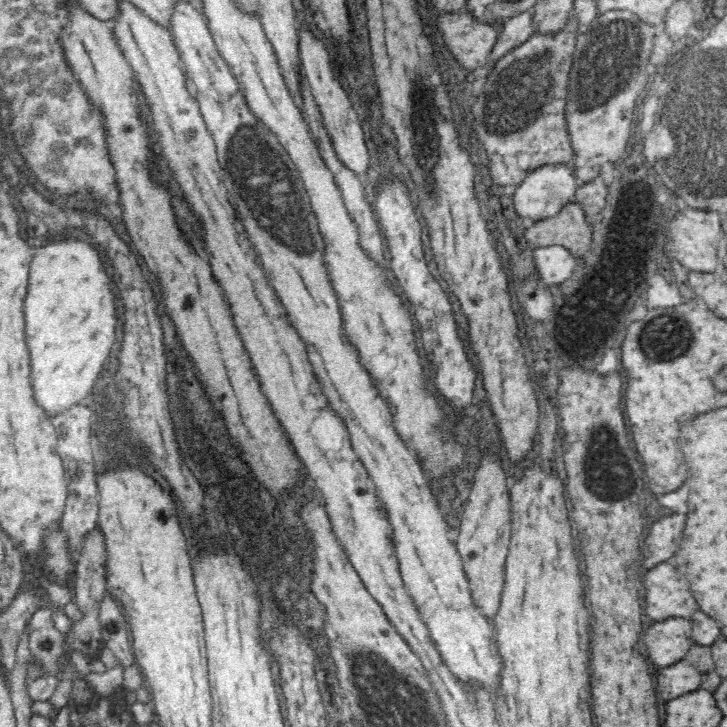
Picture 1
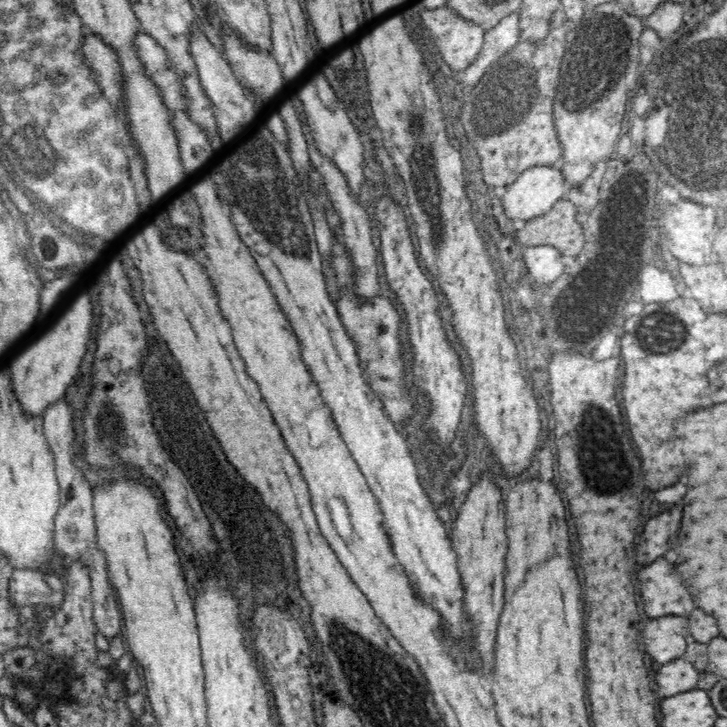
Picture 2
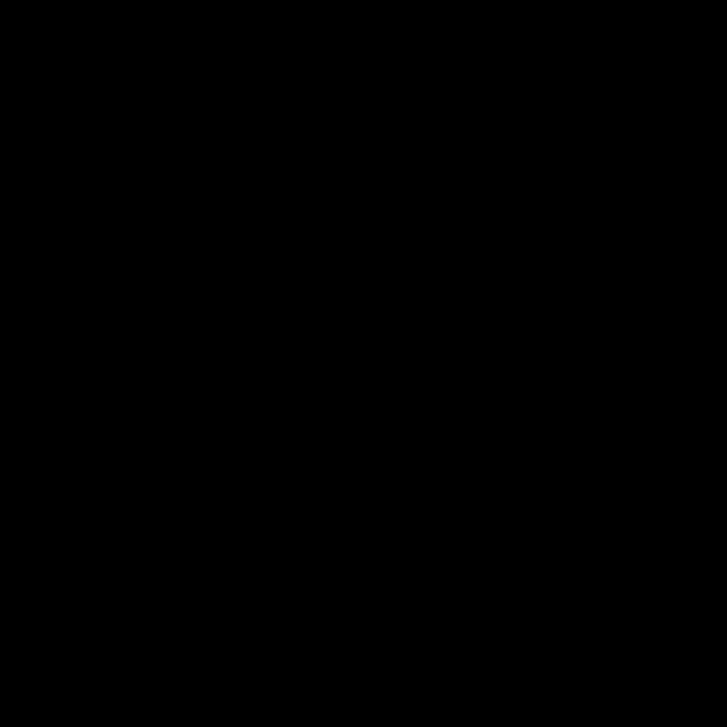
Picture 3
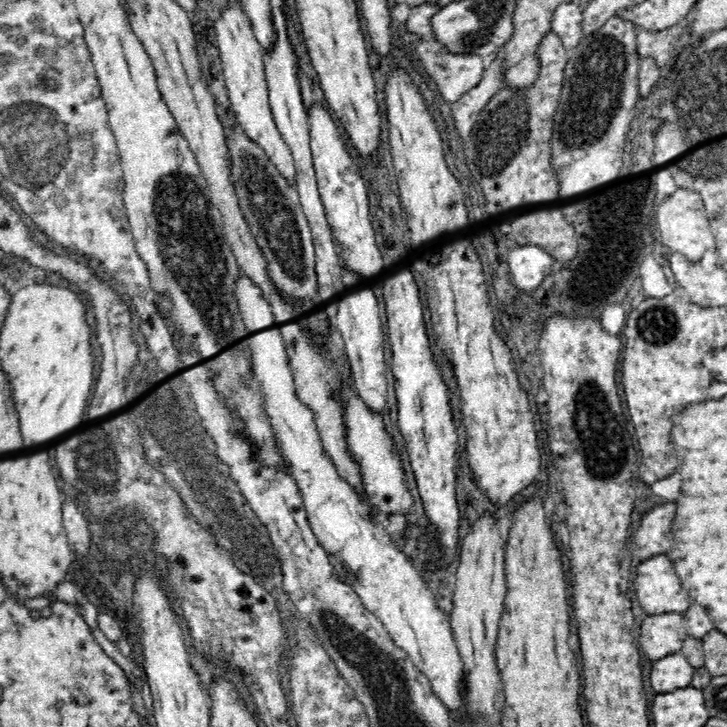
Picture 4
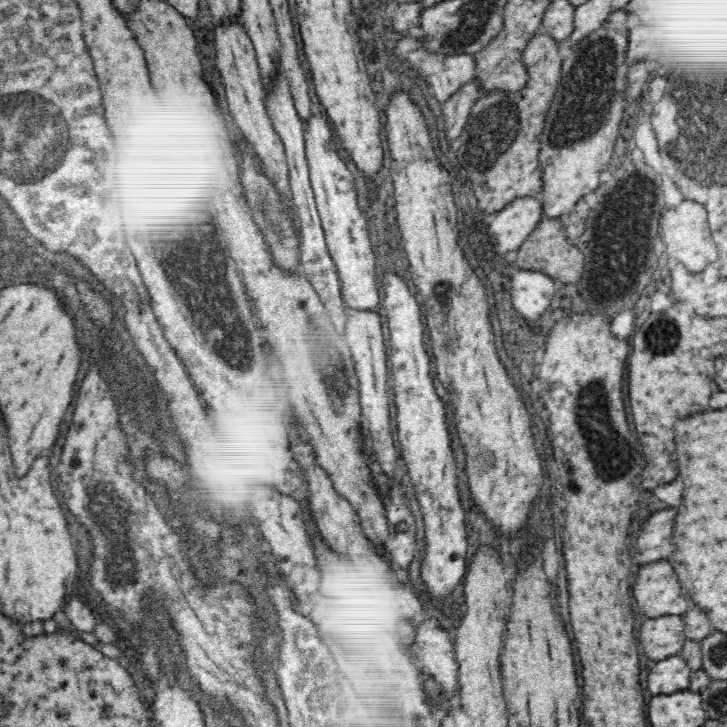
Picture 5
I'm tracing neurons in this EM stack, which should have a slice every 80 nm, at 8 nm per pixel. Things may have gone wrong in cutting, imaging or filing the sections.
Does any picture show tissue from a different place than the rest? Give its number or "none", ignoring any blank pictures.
none

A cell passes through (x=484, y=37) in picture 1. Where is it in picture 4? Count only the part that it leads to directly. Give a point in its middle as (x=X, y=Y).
(x=454, y=75)

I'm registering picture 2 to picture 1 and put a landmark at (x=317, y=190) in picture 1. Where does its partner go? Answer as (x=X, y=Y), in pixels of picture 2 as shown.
(x=309, y=179)

